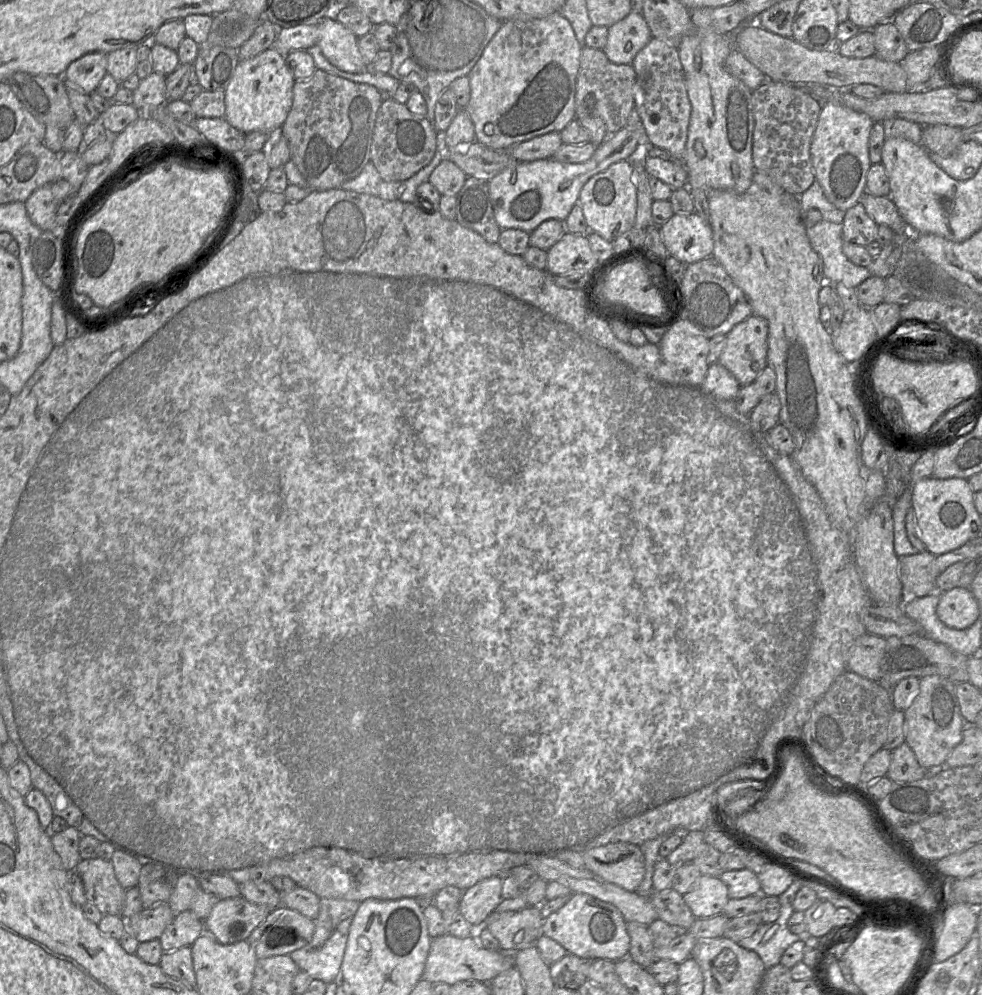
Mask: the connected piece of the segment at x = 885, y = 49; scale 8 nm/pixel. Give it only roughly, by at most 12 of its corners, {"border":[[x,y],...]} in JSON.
{"border":[[892,20],[873,30],[878,57],[901,62],[908,47]]}

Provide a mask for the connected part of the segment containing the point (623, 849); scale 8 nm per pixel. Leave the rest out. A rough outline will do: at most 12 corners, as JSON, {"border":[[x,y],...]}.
{"border":[[638,845],[581,850],[586,870],[628,892],[645,875]]}

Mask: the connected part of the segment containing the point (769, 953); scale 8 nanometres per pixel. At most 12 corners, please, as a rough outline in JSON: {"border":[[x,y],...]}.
{"border":[[793,879],[778,897],[780,915],[738,942],[756,952],[766,969],[805,936],[793,934],[788,920],[803,882]]}

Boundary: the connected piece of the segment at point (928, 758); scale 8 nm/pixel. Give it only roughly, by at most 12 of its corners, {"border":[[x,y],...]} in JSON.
{"border":[[920,678],[905,742],[921,767],[945,762],[965,721],[956,685]]}

